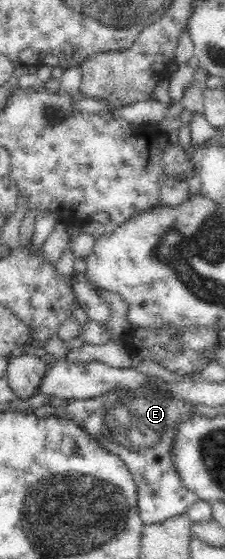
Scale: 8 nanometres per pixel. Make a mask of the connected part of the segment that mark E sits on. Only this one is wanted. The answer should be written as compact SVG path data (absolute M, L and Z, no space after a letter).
M147 385L129 391L119 388L93 398L68 399L61 408L62 418L73 421L91 440L126 464L136 486L136 505L141 520L144 524L153 524L183 514L197 502L197 495L185 486L175 467L173 444L182 423L202 416L195 409L199 405L175 399Z

